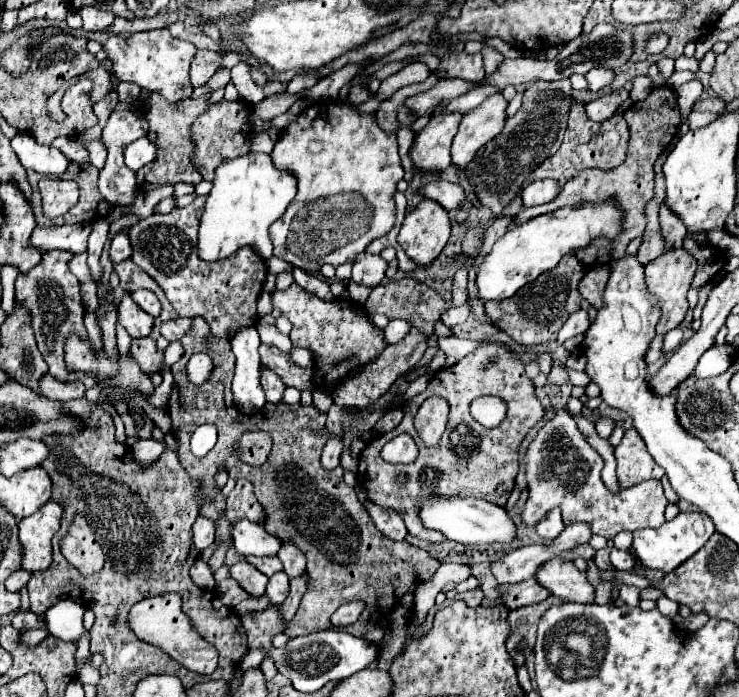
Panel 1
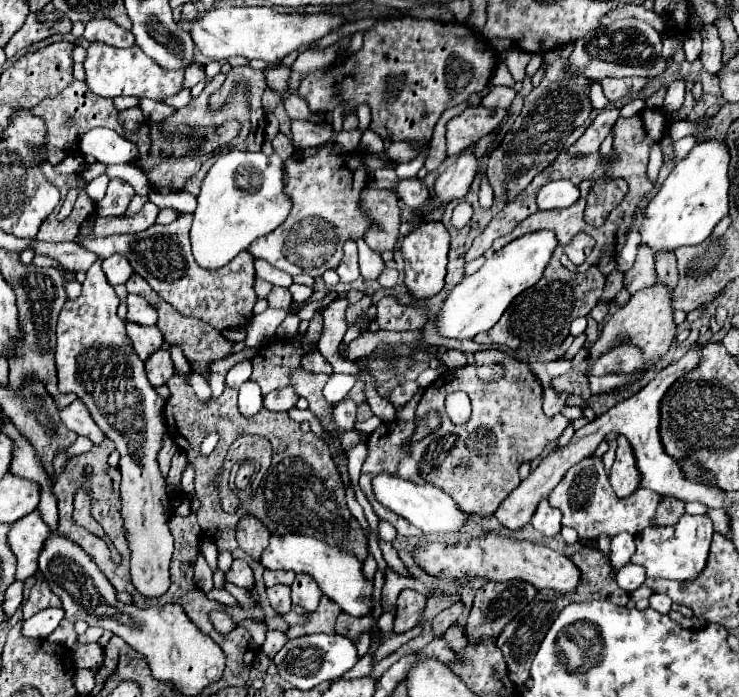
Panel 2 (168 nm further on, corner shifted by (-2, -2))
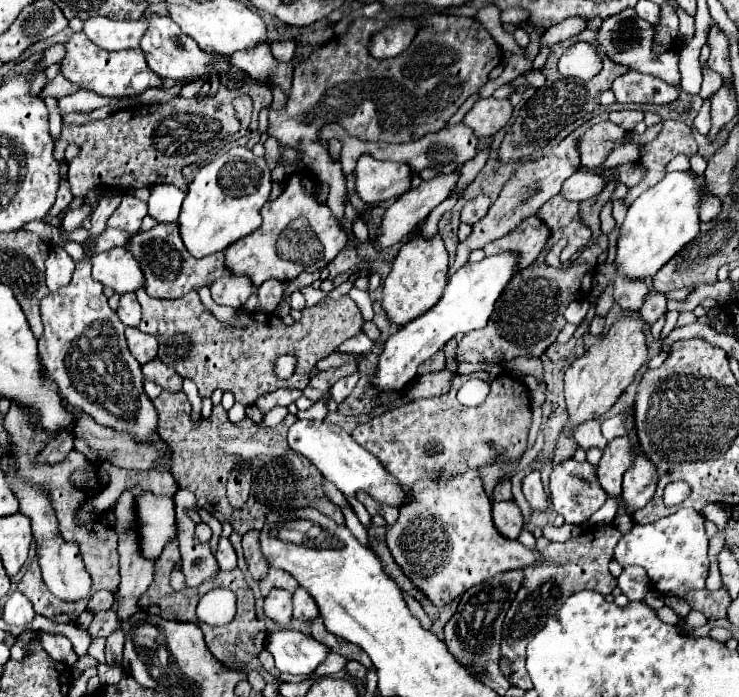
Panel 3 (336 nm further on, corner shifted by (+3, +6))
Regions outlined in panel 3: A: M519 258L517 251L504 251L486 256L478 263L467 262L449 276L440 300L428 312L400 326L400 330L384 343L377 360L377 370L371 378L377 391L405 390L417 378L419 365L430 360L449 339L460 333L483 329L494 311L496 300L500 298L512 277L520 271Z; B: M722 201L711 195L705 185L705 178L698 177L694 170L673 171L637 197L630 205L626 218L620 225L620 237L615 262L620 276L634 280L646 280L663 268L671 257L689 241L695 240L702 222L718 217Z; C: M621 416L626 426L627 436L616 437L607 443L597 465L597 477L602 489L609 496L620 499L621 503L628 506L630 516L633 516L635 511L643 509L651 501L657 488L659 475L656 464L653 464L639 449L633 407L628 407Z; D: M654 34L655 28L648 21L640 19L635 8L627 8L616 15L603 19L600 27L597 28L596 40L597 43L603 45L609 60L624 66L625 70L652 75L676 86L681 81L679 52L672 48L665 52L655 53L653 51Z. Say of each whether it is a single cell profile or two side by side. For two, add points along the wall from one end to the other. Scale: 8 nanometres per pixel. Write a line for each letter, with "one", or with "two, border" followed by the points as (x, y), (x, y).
A: one
B: two, border (710, 195), (704, 196), (701, 199), (697, 212), (701, 222)
C: two, border (627, 436), (632, 461), (622, 476), (620, 498)
D: one

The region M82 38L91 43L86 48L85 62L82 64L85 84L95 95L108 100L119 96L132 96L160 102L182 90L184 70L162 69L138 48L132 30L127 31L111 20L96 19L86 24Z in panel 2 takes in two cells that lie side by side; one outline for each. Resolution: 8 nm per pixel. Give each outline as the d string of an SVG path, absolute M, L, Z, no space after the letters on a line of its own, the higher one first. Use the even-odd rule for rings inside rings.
M96 19L89 21L85 26L82 38L89 43L101 43L114 48L127 49L136 45L132 30L127 31L114 21Z
M91 43L86 48L85 62L82 64L85 70L85 84L90 92L108 100L119 96L132 96L160 102L177 95L182 90L184 81L183 69L162 69L151 57L142 53L137 44L132 48L121 49L101 43Z

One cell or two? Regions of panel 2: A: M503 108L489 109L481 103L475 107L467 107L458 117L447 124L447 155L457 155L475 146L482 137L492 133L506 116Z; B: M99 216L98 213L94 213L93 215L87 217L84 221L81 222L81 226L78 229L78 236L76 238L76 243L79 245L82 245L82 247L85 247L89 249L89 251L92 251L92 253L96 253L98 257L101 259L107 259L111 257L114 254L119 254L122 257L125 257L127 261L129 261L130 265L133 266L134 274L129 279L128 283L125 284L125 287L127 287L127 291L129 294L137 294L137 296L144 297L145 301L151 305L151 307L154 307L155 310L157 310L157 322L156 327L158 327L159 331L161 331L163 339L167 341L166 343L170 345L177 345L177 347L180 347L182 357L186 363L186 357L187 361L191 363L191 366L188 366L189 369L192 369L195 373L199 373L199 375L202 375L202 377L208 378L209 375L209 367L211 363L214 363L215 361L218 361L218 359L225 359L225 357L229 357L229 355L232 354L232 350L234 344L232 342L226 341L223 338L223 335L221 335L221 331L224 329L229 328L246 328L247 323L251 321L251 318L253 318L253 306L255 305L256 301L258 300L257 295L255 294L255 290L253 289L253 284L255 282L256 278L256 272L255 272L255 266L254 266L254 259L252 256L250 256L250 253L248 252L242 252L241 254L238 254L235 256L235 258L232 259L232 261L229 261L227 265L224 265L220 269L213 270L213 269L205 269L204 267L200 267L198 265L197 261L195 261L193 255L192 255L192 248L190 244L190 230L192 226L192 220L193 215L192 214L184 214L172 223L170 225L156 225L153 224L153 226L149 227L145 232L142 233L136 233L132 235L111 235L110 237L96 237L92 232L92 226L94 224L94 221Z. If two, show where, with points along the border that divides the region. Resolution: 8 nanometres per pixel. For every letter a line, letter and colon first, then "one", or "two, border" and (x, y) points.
A: one
B: two, border (134, 274), (138, 274), (175, 309), (188, 317), (208, 322), (219, 332)

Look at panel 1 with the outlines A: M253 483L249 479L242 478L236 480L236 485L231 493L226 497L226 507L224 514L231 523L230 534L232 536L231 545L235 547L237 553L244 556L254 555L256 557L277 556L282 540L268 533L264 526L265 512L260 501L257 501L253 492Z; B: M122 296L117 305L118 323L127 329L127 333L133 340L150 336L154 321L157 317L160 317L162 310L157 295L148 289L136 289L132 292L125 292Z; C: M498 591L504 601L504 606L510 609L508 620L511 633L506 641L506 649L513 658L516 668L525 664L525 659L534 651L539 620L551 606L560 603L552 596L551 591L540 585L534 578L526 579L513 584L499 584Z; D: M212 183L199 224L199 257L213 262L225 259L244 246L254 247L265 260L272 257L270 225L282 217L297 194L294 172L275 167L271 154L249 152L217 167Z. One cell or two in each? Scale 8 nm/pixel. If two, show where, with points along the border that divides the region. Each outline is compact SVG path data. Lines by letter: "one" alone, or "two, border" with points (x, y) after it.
A: two, border (231, 524), (241, 517), (263, 524)
B: two, border (131, 292), (131, 297), (138, 305), (147, 313), (156, 317)
C: two, border (552, 596), (540, 602), (519, 606), (510, 610)
D: one

